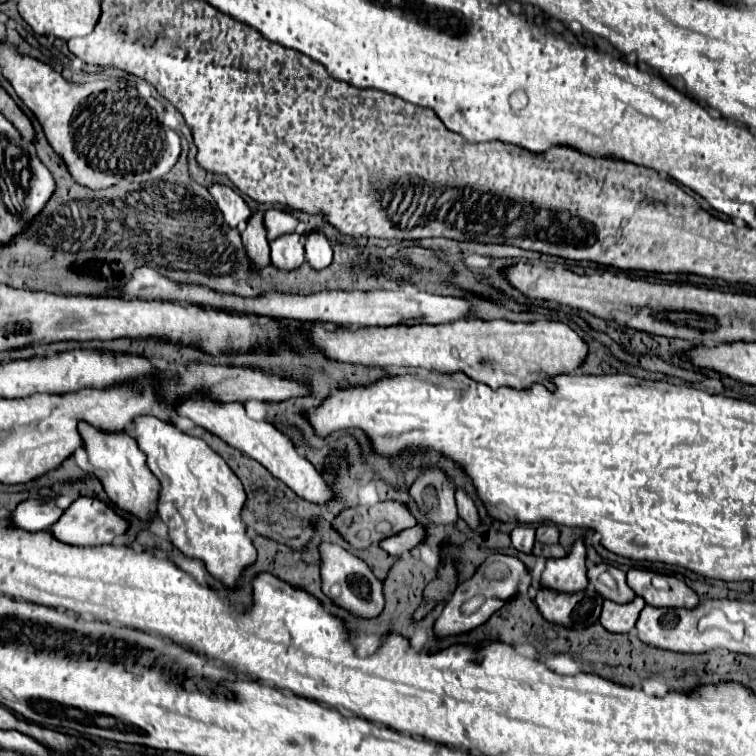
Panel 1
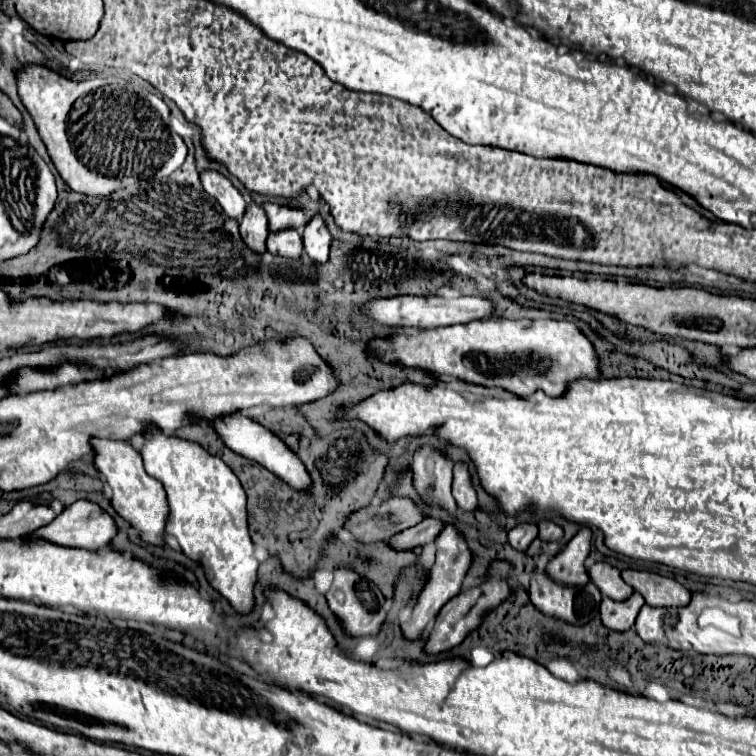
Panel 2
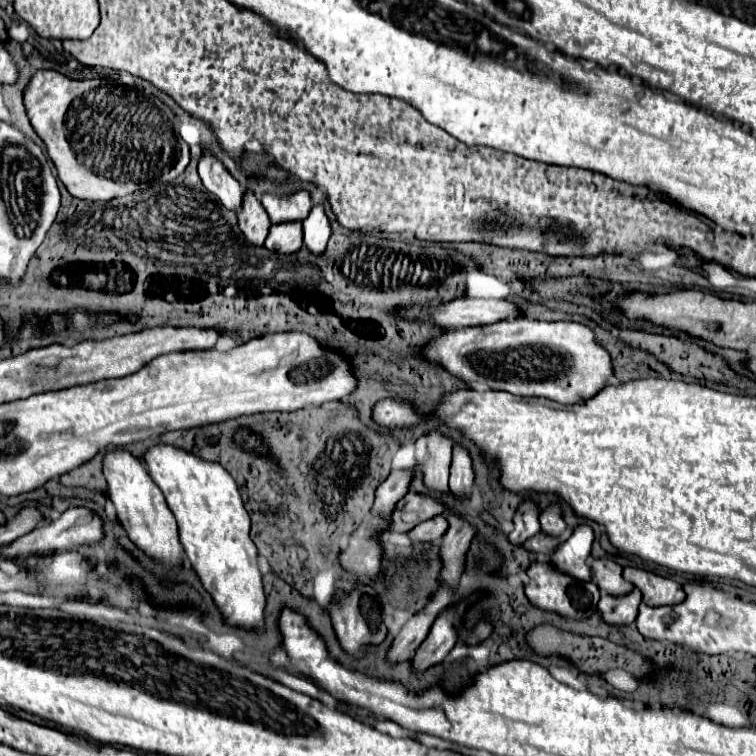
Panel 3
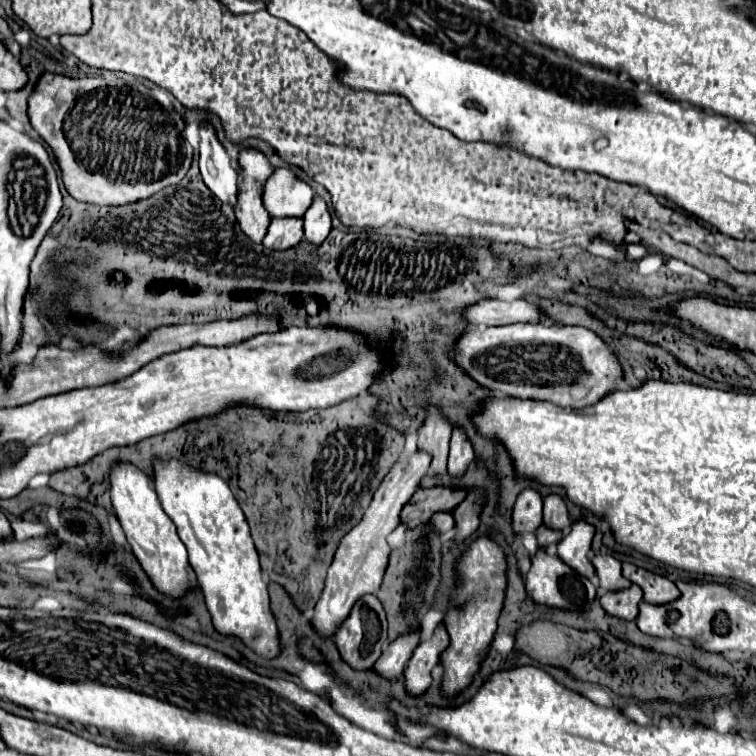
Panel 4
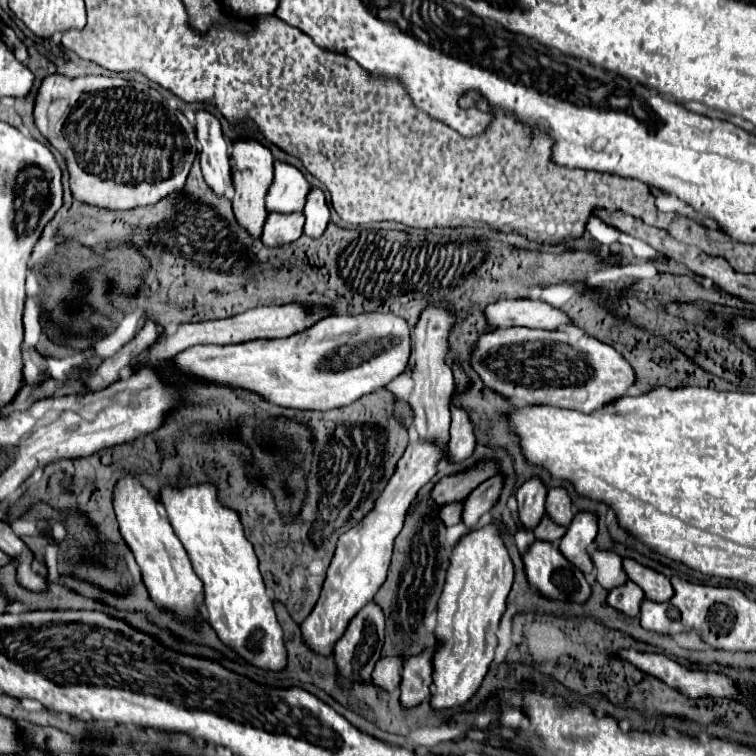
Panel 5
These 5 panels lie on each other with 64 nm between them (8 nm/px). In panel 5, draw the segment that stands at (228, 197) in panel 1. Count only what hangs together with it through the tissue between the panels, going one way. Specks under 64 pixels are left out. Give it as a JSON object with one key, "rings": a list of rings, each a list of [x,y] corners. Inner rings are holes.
{"rings":[[[204,110],[196,112],[196,138],[202,144],[200,166],[206,184],[218,196],[228,196],[232,192],[232,168],[228,144],[222,136],[220,122]]]}

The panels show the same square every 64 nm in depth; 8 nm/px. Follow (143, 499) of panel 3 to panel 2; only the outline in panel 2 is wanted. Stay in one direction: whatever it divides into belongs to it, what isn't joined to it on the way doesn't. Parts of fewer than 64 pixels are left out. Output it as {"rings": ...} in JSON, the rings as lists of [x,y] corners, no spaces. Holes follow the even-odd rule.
{"rings":[[[90,438],[90,446],[94,452],[94,466],[106,476],[110,486],[110,502],[114,510],[128,520],[136,530],[140,530],[142,540],[150,544],[164,544],[164,522],[168,516],[166,492],[164,486],[146,474],[142,466],[140,452],[126,440],[104,440],[104,438]]]}

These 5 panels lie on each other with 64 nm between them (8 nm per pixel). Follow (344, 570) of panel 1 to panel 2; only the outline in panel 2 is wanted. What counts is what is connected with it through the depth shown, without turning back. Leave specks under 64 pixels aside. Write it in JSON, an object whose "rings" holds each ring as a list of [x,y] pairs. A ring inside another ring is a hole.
{"rings":[[[336,566],[334,568],[334,580],[330,590],[326,592],[326,600],[330,610],[342,620],[344,628],[352,636],[366,636],[366,634],[376,634],[380,624],[386,620],[386,598],[380,592],[380,588],[368,580],[366,576],[358,574],[356,570],[348,566]]]}

